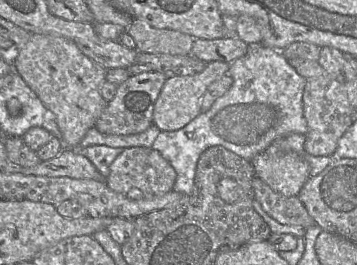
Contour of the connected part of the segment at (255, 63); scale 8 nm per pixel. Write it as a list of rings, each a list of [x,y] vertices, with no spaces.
[[[262,43],[248,44],[248,52],[230,63],[229,74],[233,79],[230,89],[219,97],[206,112],[201,112],[195,119],[177,131],[160,131],[152,124],[144,132],[133,135],[106,135],[96,128],[91,128],[80,147],[105,145],[111,148],[151,147],[158,151],[175,169],[177,177],[173,191],[191,195],[194,190],[196,167],[200,155],[212,146],[222,146],[245,160],[251,161],[256,155],[265,151],[276,140],[291,133],[306,134],[308,125],[303,110],[303,92],[306,80],[289,63],[281,51]]]

